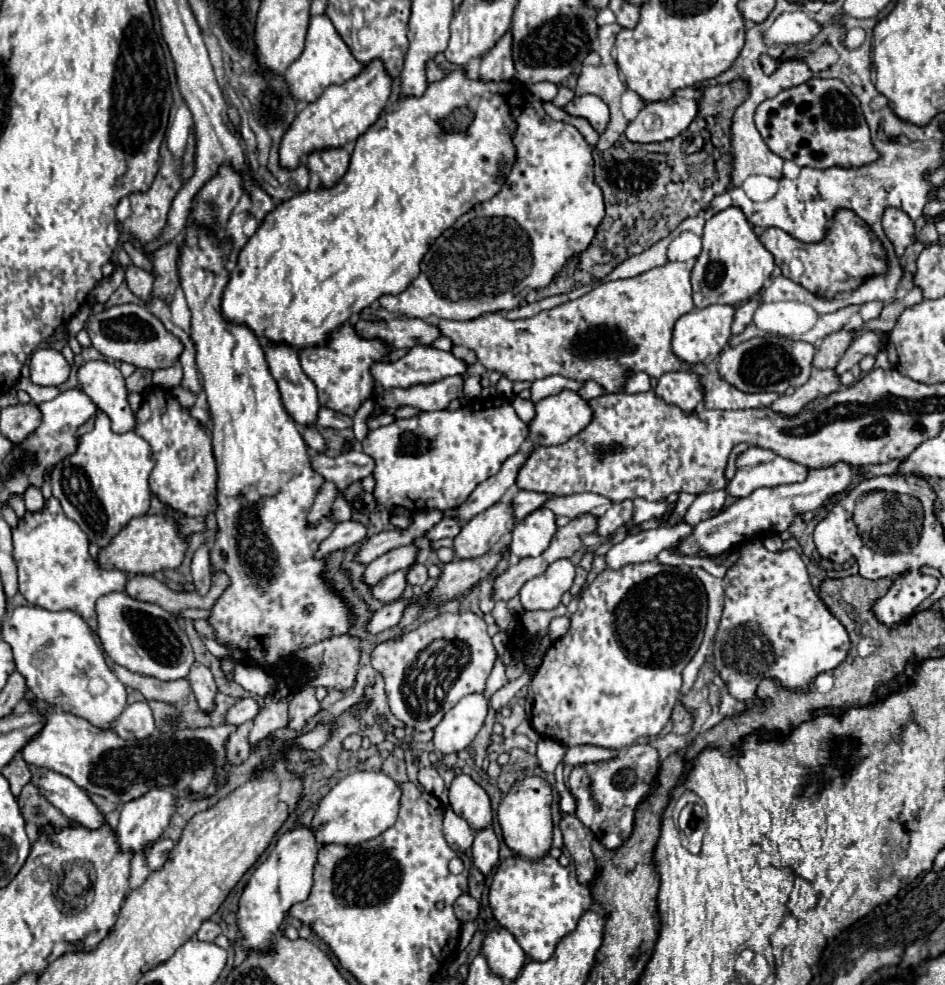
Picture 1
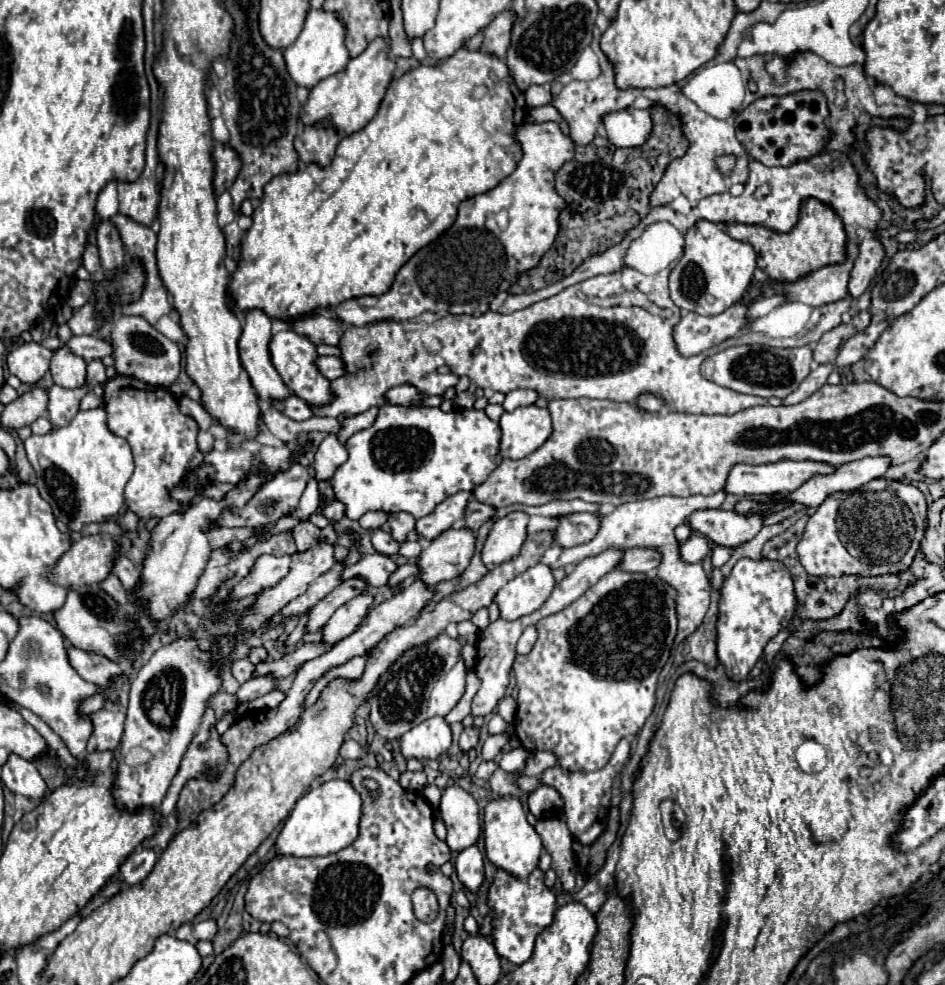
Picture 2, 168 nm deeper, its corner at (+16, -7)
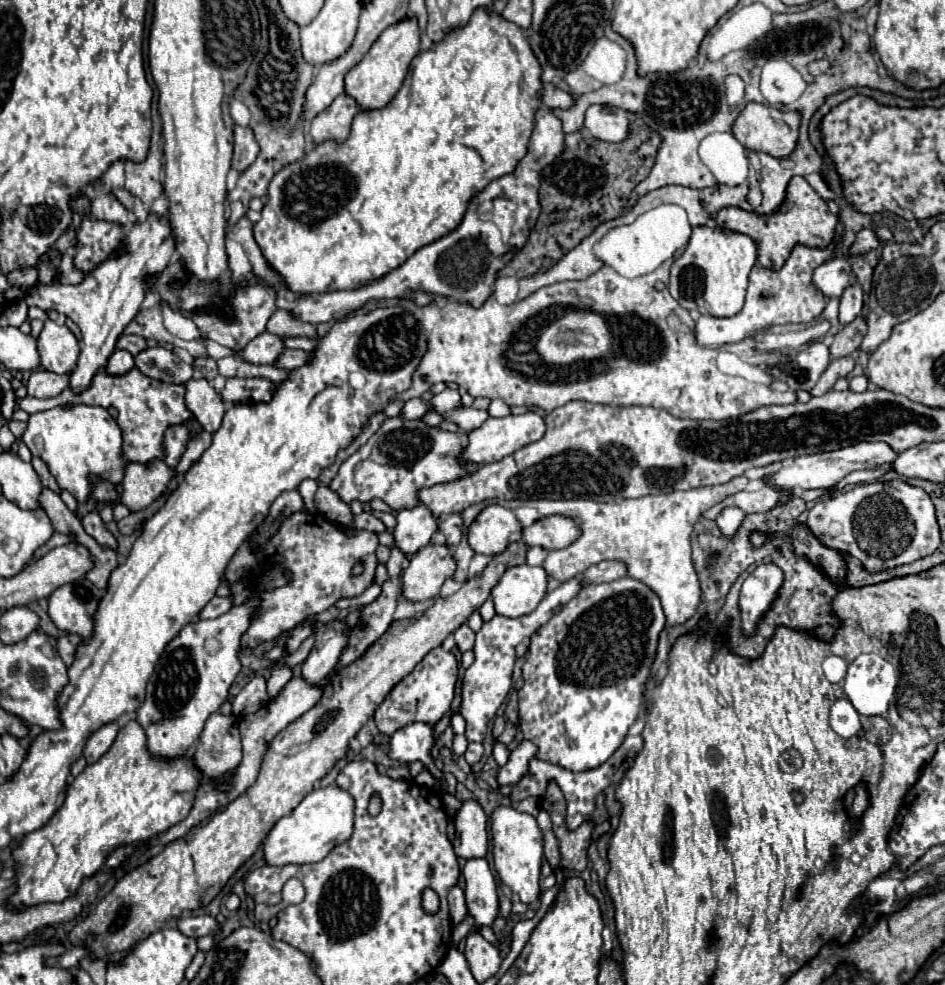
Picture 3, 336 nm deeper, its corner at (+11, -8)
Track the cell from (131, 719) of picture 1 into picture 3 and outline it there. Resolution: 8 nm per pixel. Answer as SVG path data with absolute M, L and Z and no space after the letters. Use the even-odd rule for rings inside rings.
M117 722L103 724L99 730L95 730L95 732L89 736L89 740L87 740L87 744L85 744L85 752L83 752L87 764L97 762L97 760L111 748L111 744L115 742L117 734L119 734L119 724L117 724Z

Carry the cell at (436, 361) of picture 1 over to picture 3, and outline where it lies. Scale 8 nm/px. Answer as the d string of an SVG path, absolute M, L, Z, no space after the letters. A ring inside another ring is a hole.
M291 350L291 352L285 352L285 356L281 356L281 360L277 360L275 366L287 368L287 370L295 370L295 368L301 368L303 364L307 364L311 360L313 360L313 352Z

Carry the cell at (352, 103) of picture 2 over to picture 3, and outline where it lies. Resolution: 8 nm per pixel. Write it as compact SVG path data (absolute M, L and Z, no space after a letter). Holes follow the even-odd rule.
M405 18L393 26L389 26L369 48L369 52L363 56L359 64L355 64L345 74L345 94L351 96L359 110L377 110L385 108L389 100L397 94L397 88L401 88L401 80L405 78L405 72L411 64L411 60L419 52L419 28L415 18Z

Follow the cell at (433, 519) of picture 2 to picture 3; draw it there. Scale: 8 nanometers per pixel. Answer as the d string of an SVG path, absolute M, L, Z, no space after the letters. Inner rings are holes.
M417 506L413 510L397 512L397 526L395 526L395 542L403 554L417 554L423 546L429 544L433 534L439 532L437 518L427 506Z

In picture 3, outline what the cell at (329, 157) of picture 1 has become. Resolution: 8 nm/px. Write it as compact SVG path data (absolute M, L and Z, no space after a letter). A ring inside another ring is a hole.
M341 94L337 96L337 100L333 100L333 104L329 108L325 108L323 112L319 112L309 126L309 134L313 138L315 144L333 140L337 144L345 142L351 130L351 122L353 116L359 112L357 104L353 98Z

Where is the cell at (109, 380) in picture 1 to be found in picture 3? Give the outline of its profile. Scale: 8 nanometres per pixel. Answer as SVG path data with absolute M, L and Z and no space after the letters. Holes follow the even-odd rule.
M47 320L37 338L37 348L41 352L41 366L45 370L55 374L71 374L77 368L79 340L67 326Z

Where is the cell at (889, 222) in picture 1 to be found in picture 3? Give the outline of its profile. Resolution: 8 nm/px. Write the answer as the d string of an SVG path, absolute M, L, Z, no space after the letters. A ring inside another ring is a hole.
M857 282L845 288L841 296L841 308L839 308L839 320L841 324L849 324L855 320L855 316L861 312L863 306L863 290Z

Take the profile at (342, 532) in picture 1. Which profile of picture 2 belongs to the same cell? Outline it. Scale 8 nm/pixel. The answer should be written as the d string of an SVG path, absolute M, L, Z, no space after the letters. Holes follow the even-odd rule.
M258 555L254 559L254 565L248 571L248 575L232 589L232 593L228 597L240 599L244 595L254 595L266 587L272 587L288 573L288 563L290 563L288 555L284 555L284 557Z

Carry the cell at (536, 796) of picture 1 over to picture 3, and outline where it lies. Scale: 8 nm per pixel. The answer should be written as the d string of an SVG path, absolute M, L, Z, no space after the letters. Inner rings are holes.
M499 806L491 814L491 836L493 836L493 862L503 884L515 892L521 902L531 904L539 896L539 876L543 862L543 836L537 820L511 806Z

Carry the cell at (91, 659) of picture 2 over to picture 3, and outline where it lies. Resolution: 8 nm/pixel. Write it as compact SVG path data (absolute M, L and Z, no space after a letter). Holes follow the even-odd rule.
M67 634L67 636L57 640L57 650L59 650L59 656L63 658L65 666L73 664L73 660L77 656L77 648L79 648L81 642L83 642L83 638L81 636L73 636L73 634Z

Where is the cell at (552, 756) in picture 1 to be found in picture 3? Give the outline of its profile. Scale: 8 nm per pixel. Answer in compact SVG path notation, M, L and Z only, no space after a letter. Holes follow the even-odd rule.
M495 742L495 746L493 746L493 758L495 758L495 762L499 764L499 766L505 766L507 764L507 760L509 760L509 748L505 746L505 744L499 744L499 742Z

